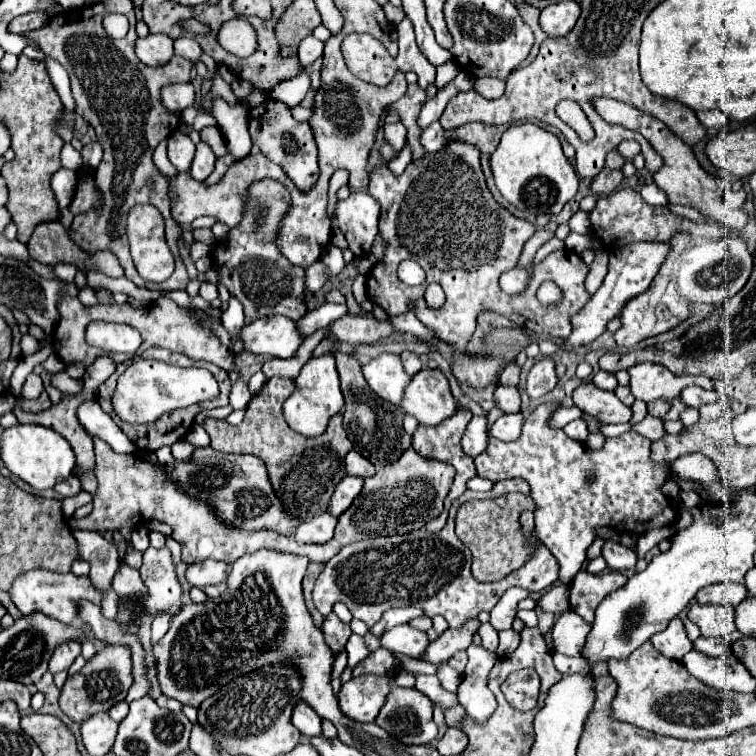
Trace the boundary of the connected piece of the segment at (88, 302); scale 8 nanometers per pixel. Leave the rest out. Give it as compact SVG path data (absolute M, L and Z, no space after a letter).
M90 286L79 289L77 297L86 307L94 306L98 303L95 291Z

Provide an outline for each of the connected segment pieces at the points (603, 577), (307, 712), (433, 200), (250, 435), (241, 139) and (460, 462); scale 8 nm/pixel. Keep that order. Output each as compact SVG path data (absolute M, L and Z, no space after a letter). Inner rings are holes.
M583 569L577 573L575 583L571 583L571 609L591 625L595 619L597 605L609 593L623 587L625 583L627 583L627 577L619 571L593 575Z
M301 699L295 705L291 721L305 737L313 737L313 735L321 733L321 717L307 703L303 703Z
M451 139L443 151L409 163L401 177L395 177L387 169L387 163L395 151L383 143L381 153L385 157L385 165L371 175L369 193L381 205L379 235L387 241L387 249L383 261L379 261L367 273L367 295L371 301L383 307L391 317L401 315L401 311L409 311L407 305L413 305L417 319L435 333L435 339L447 343L453 349L451 371L455 379L461 385L469 385L473 389L485 389L507 365L501 357L475 359L465 353L467 343L471 341L477 327L477 315L481 311L495 311L505 315L515 325L536 333L561 339L571 335L571 315L581 311L589 301L589 293L583 287L589 267L577 253L563 249L551 253L534 268L522 294L511 296L499 289L499 275L515 267L523 245L535 233L535 227L525 219L517 219L493 199L485 185L477 147L459 139ZM403 259L413 259L423 267L427 273L423 285L409 287L397 279L397 265ZM536 276L541 279L532 279ZM433 281L439 283L447 295L445 305L437 311L421 307L423 291ZM543 281L553 281L563 291L559 305L541 305L535 293Z
M269 379L263 389L253 395L245 409L245 419L239 425L229 425L221 419L205 419L203 429L211 437L211 447L221 453L239 453L239 455L257 455L267 467L275 495L293 517L307 519L315 513L327 511L329 495L335 491L337 483L345 477L343 457L353 449L351 441L343 431L343 417L335 415L329 421L329 427L323 435L307 439L295 433L283 419L283 401L295 391L291 379Z
M215 97L211 109L205 109L215 117L221 135L227 141L227 153L235 157L235 161L247 157L251 153L251 137L247 129L247 107L243 103L229 105L225 99Z
M457 411L453 417L445 419L443 423L439 423L439 425L435 425L435 427L423 427L423 425L419 425L417 431L413 433L413 447L415 447L417 453L421 453L423 457L431 457L431 459L437 459L437 461L451 463L451 465L455 467L455 471L457 471L455 481L453 481L453 485L451 485L451 491L449 491L447 499L444 500L443 513L441 513L437 519L431 519L431 521L425 525L429 531L439 531L439 529L443 529L447 521L451 501L453 501L455 497L459 497L459 495L467 489L467 481L477 475L477 473L475 473L475 465L473 465L473 457L465 455L463 449L461 449L461 437L463 437L463 431L465 431L469 419L471 419L471 413L469 413L469 411Z

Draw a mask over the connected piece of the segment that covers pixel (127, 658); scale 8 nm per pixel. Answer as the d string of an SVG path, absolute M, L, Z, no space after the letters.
M105 647L101 649L91 661L85 663L85 667L67 679L67 683L63 685L61 697L59 697L59 705L61 711L81 723L89 717L93 717L95 713L101 711L109 711L115 703L123 701L129 687L131 687L133 679L131 679L131 651L127 651L127 647Z

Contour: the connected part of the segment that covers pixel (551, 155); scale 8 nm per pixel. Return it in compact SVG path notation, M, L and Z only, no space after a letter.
M515 123L503 133L497 151L491 155L491 169L501 195L517 209L533 215L561 213L579 187L577 173L573 173L571 163L563 155L559 139L533 123Z

